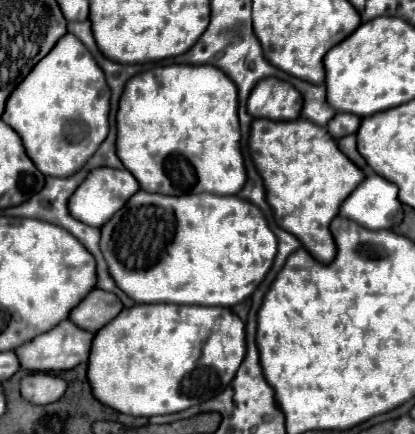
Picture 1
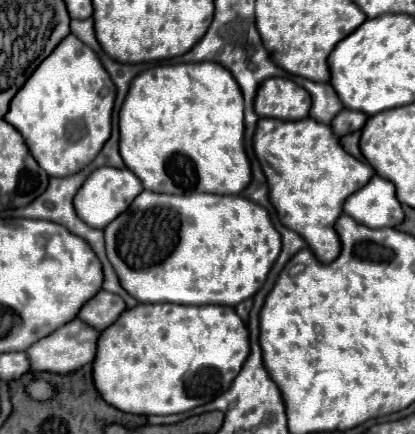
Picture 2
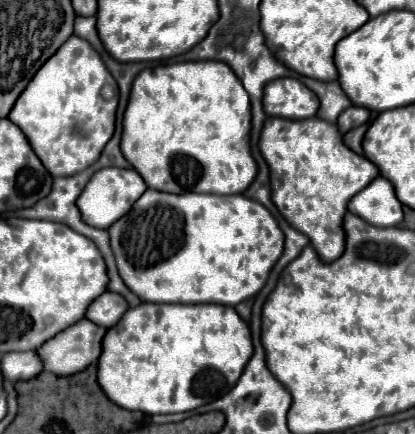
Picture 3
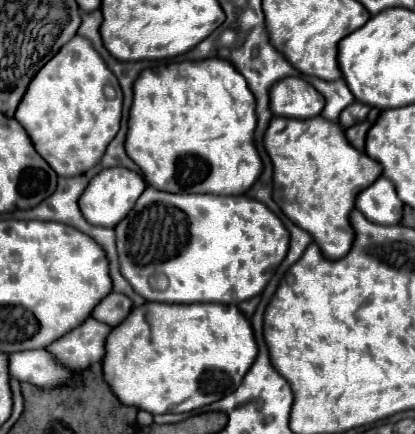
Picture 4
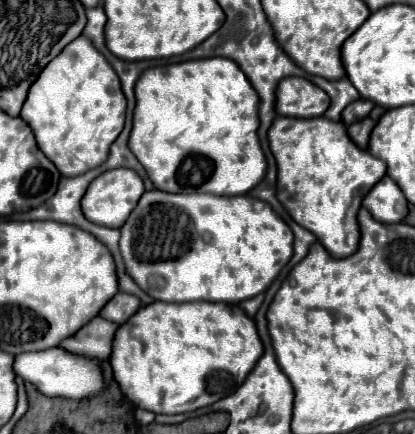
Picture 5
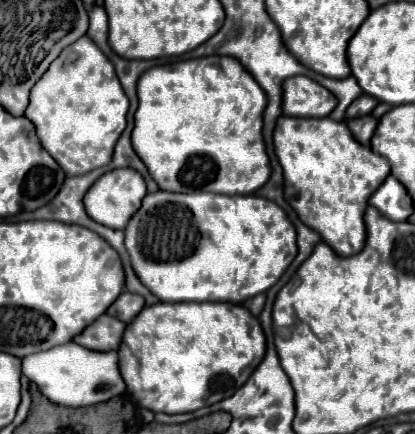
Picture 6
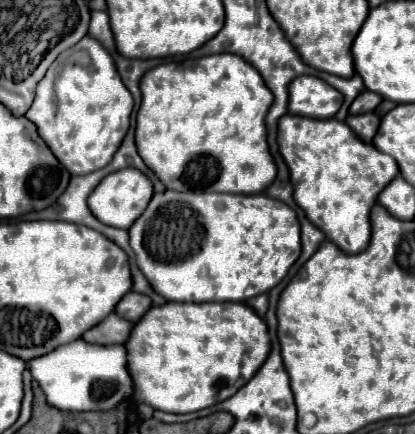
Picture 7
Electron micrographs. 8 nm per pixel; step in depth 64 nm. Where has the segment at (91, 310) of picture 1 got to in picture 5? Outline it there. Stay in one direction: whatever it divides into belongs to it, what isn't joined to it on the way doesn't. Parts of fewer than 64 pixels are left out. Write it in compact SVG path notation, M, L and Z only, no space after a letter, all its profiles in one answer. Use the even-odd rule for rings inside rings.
M118 292L100 312L100 316L116 322L116 324L124 324L128 322L128 318L140 308L140 298L126 294L126 292Z

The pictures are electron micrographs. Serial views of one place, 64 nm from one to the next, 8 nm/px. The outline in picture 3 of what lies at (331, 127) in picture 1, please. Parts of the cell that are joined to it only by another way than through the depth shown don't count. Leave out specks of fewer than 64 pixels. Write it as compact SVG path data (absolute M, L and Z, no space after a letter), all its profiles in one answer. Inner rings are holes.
M350 106L350 108L346 108L346 110L338 116L336 124L338 124L340 132L344 134L344 132L348 132L348 130L352 130L352 128L358 128L358 126L366 124L366 122L368 122L368 116L370 116L370 110L360 108L360 106Z

